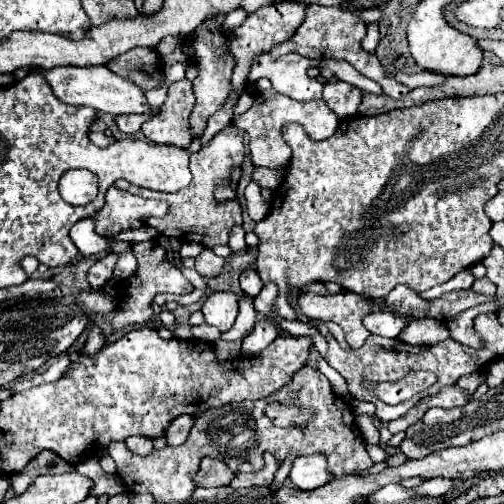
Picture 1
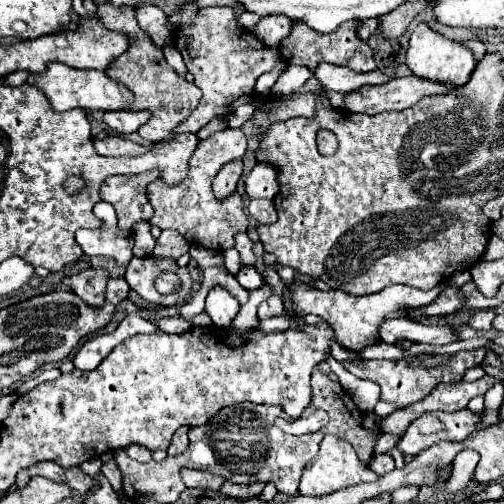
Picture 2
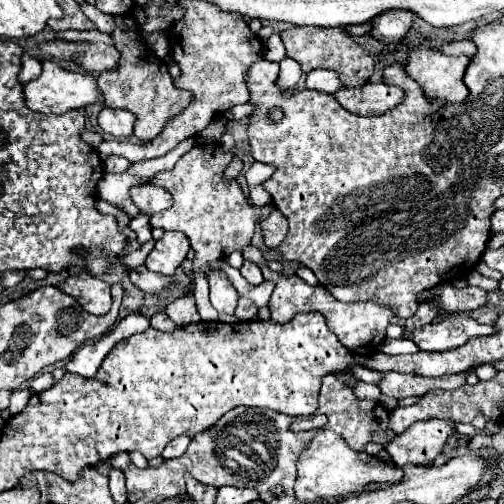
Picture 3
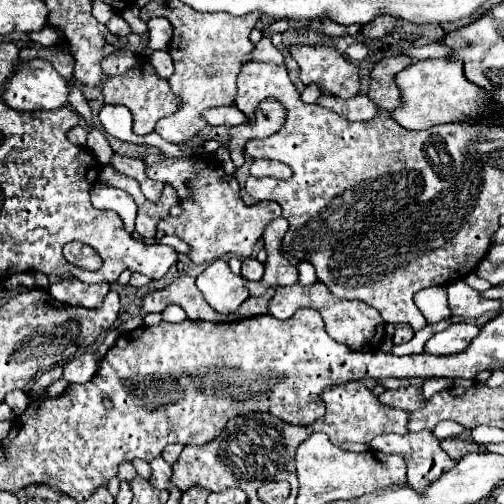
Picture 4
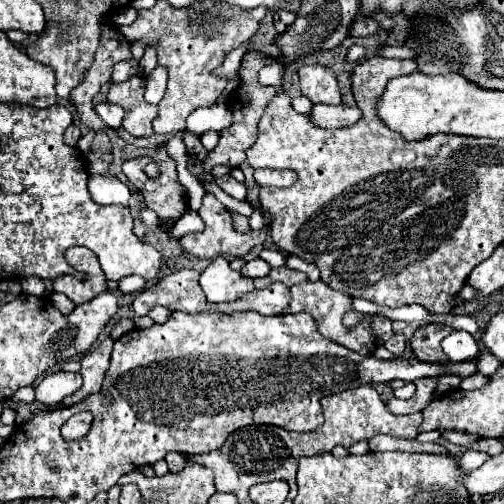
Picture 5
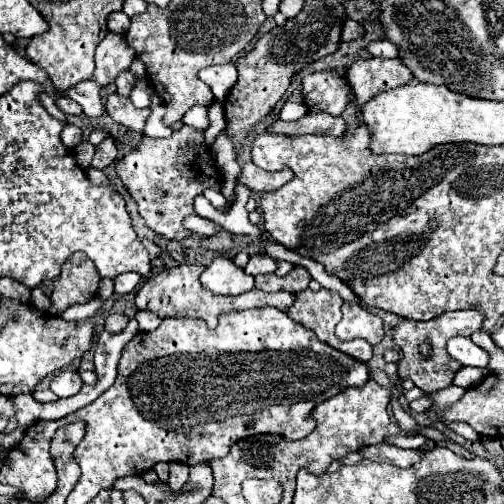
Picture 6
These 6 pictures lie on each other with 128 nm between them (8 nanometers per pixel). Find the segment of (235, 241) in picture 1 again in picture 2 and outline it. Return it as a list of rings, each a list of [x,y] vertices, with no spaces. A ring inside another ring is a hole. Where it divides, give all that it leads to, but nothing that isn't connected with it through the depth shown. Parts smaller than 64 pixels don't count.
[[[236,234],[236,246],[234,246],[236,250],[238,250],[238,254],[240,254],[240,260],[244,262],[244,264],[254,264],[254,252],[252,252],[252,240],[248,238],[248,234]]]

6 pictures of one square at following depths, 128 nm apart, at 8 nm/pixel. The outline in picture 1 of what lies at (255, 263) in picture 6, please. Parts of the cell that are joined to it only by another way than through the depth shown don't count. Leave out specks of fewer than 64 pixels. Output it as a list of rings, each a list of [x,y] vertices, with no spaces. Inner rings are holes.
[[[246,268],[242,274],[240,274],[240,288],[244,290],[246,296],[258,296],[260,290],[262,290],[262,280],[260,276],[256,274],[254,268]]]

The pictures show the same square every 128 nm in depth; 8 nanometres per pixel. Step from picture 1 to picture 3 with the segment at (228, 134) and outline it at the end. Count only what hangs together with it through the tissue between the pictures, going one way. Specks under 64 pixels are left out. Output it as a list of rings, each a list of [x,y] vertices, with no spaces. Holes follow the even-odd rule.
[[[218,142],[196,144],[196,148],[186,152],[172,170],[160,172],[152,178],[154,186],[162,186],[172,194],[174,204],[164,212],[152,214],[150,224],[162,230],[180,230],[188,236],[190,246],[196,252],[194,270],[202,270],[206,264],[222,260],[230,252],[242,250],[246,244],[250,244],[256,224],[264,220],[272,210],[272,204],[266,204],[262,208],[248,204],[238,182],[222,178],[224,168],[234,156],[236,146],[232,150],[224,150]]]

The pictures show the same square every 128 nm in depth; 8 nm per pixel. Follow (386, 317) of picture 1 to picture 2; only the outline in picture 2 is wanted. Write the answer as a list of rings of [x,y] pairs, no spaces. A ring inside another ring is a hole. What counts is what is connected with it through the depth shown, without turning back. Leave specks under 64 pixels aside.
[[[406,316],[384,320],[384,324],[380,324],[380,338],[388,344],[394,344],[396,340],[412,340],[422,344],[448,344],[456,340],[450,324],[430,326],[430,324],[414,322]]]

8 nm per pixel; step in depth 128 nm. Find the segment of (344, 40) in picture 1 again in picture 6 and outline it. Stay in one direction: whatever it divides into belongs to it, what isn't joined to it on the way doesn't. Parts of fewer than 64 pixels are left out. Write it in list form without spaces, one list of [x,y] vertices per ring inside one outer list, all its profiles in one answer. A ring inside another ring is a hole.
[[[314,72],[302,80],[302,98],[310,110],[324,110],[332,116],[340,116],[348,104],[348,84],[334,72]]]

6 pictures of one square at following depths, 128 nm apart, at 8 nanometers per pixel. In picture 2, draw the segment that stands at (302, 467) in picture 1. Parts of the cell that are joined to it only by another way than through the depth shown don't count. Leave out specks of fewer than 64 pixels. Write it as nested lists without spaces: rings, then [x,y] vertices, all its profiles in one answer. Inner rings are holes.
[[[324,436],[318,454],[304,466],[298,492],[306,496],[322,496],[322,494],[330,494],[340,488],[346,488],[346,486],[360,484],[360,482],[374,482],[376,478],[378,476],[358,460],[354,448],[346,440],[342,438],[336,440],[336,436]]]

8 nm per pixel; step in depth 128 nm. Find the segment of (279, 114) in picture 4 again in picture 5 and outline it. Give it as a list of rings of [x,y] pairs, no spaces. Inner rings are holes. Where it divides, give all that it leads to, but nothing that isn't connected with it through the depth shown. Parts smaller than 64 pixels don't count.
[[[248,52],[244,58],[242,58],[242,68],[240,68],[240,74],[242,74],[242,84],[236,88],[236,92],[232,94],[230,98],[230,108],[234,112],[234,122],[230,128],[222,130],[220,132],[220,142],[218,146],[208,154],[208,158],[204,160],[204,170],[210,172],[216,164],[226,164],[226,166],[240,166],[244,160],[246,160],[246,150],[258,140],[258,122],[260,122],[260,116],[264,114],[264,108],[268,106],[268,102],[272,100],[272,96],[276,94],[274,88],[262,88],[256,80],[258,76],[258,70],[268,64],[270,60],[264,60],[264,56],[260,52]]]

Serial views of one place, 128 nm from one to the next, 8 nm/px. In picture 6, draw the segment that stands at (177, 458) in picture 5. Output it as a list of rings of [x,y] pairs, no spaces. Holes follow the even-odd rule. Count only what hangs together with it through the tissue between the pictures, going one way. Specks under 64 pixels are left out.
[[[172,462],[172,464],[170,464],[170,478],[168,478],[170,488],[176,490],[176,488],[180,488],[186,480],[188,480],[188,466],[186,466],[186,464],[180,464],[180,462]]]

